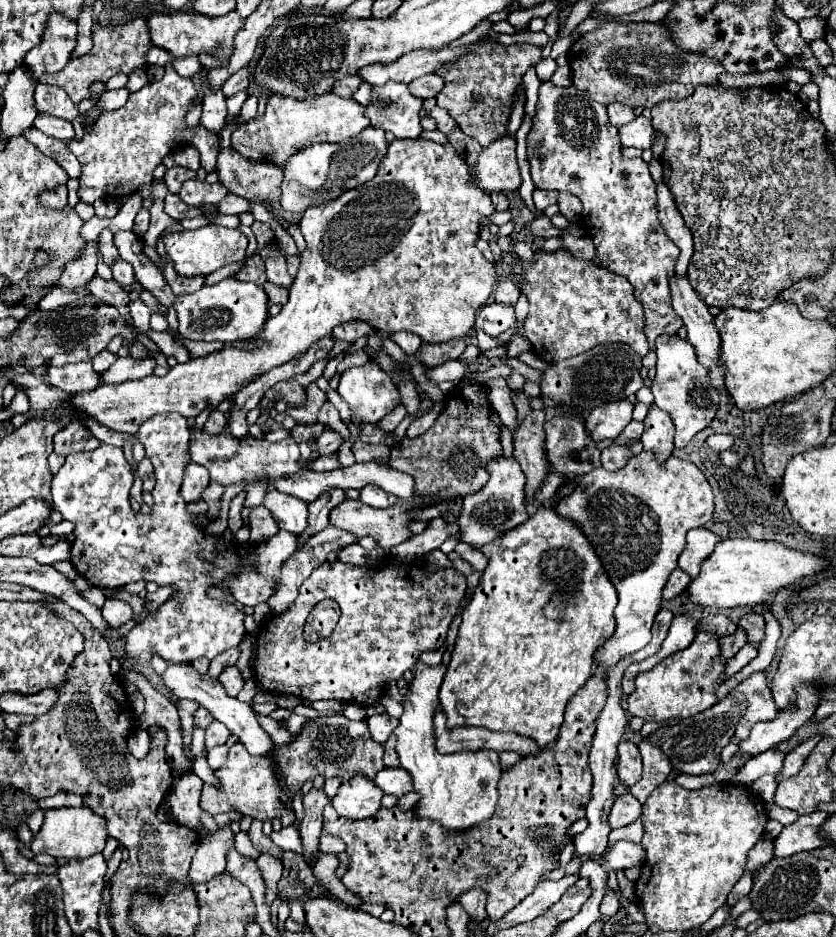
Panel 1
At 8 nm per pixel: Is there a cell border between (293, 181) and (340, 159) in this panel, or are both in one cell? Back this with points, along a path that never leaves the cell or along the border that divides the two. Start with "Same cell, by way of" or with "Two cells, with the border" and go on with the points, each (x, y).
Same cell, by way of (334, 147), (341, 154)

